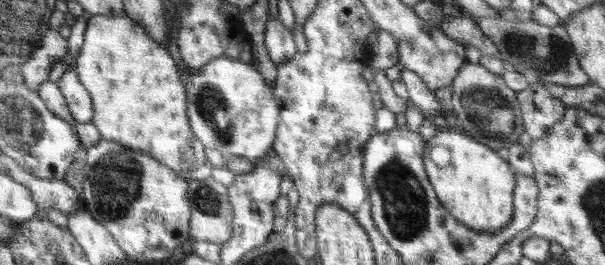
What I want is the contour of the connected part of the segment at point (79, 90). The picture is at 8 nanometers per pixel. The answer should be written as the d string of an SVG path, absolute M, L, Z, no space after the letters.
M73 67L65 70L56 83L65 97L67 109L75 124L92 123L94 109L89 91L81 84Z

